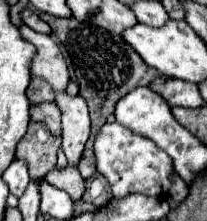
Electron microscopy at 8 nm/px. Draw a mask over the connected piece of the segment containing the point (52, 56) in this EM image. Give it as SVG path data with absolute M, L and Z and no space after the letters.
M20 26L20 34L24 40L36 46L36 54L30 66L32 76L44 78L54 90L66 90L68 86L68 66L58 44L48 34L38 34L28 26Z

